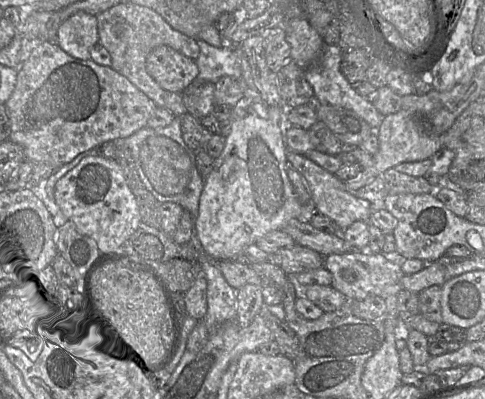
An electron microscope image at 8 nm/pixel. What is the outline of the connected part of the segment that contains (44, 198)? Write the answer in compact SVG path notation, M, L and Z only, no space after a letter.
M97 148L79 154L71 162L64 164L57 169L47 180L42 181L37 187L30 189L33 194L44 204L45 208L51 215L57 229L67 220L63 216L59 206L55 202L54 187L59 179L67 172L73 169L82 159L88 156L98 156Z

